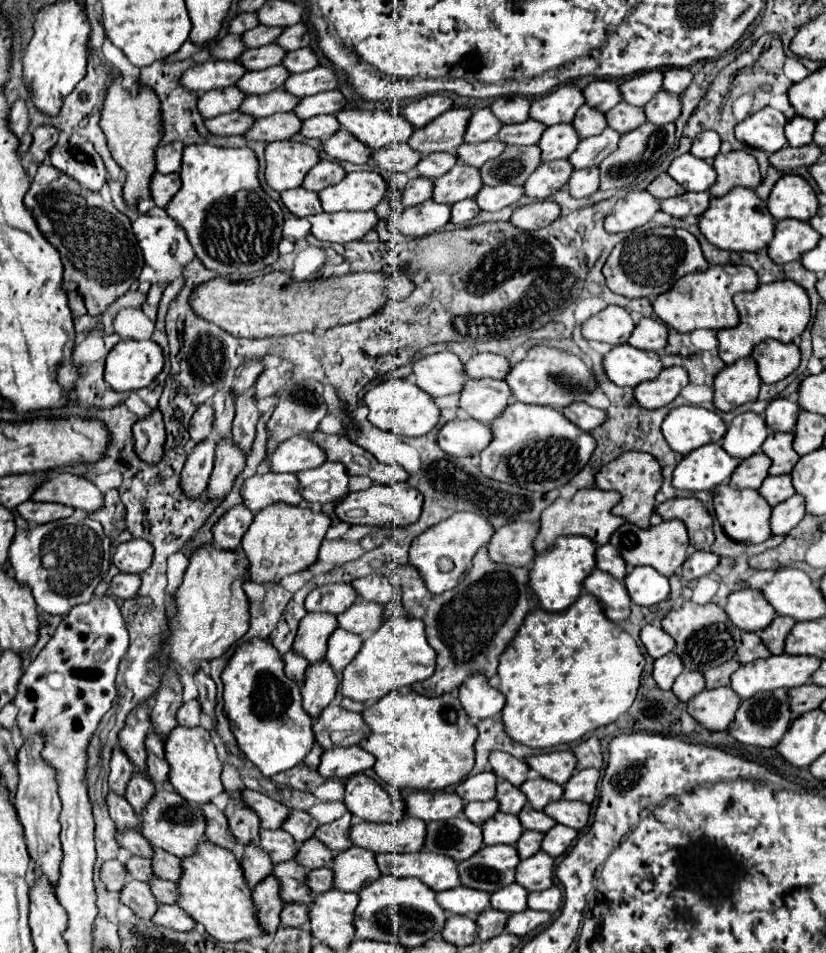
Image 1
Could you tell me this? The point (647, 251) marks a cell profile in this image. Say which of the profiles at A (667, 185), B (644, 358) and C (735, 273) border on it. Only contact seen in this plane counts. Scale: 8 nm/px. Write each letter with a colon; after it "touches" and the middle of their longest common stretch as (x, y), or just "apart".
A: apart
B: apart
C: touches (682, 277)

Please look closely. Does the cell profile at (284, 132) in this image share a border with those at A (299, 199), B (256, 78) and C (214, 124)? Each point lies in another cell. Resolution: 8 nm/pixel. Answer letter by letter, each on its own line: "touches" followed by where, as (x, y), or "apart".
A: apart
B: apart
C: touches (251, 127)

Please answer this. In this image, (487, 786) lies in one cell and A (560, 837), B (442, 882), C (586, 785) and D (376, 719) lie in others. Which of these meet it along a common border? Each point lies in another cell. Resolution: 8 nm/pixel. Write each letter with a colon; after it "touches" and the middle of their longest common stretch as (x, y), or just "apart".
A: apart
B: apart
C: apart
D: touches (462, 780)

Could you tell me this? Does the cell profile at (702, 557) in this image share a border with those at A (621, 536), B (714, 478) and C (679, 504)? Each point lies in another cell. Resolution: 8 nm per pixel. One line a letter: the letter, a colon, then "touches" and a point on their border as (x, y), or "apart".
A: touches (685, 559)
B: apart
C: touches (701, 549)

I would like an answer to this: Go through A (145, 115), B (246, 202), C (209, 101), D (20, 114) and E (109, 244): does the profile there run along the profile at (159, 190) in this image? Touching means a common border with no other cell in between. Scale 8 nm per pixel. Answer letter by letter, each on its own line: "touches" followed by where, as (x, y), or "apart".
A: touches (149, 182)
B: touches (177, 191)
C: apart
D: apart
E: apart

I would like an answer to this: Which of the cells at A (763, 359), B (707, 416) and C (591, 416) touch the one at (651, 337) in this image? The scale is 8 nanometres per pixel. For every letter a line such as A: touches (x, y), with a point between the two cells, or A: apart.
A: apart
B: apart
C: apart

